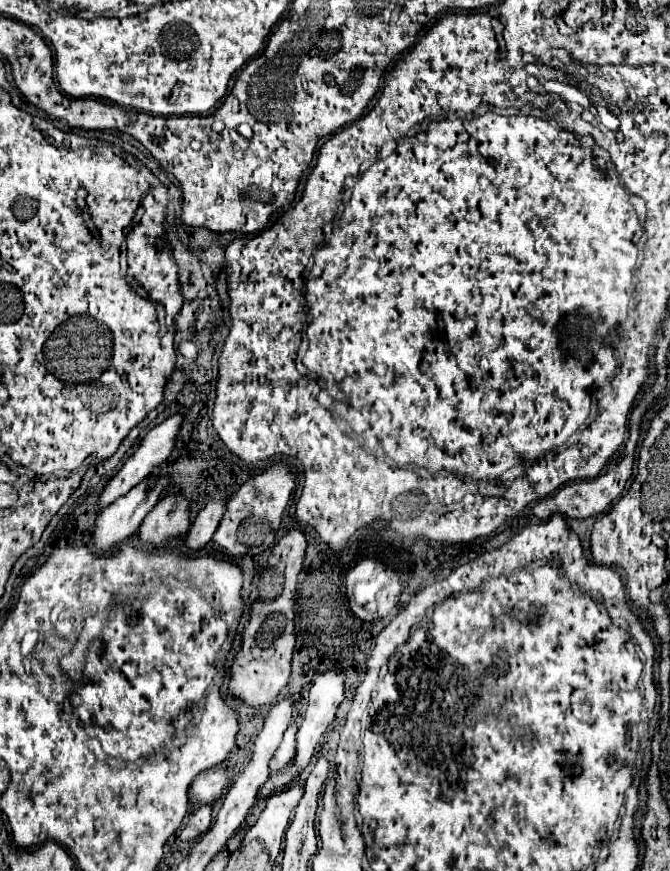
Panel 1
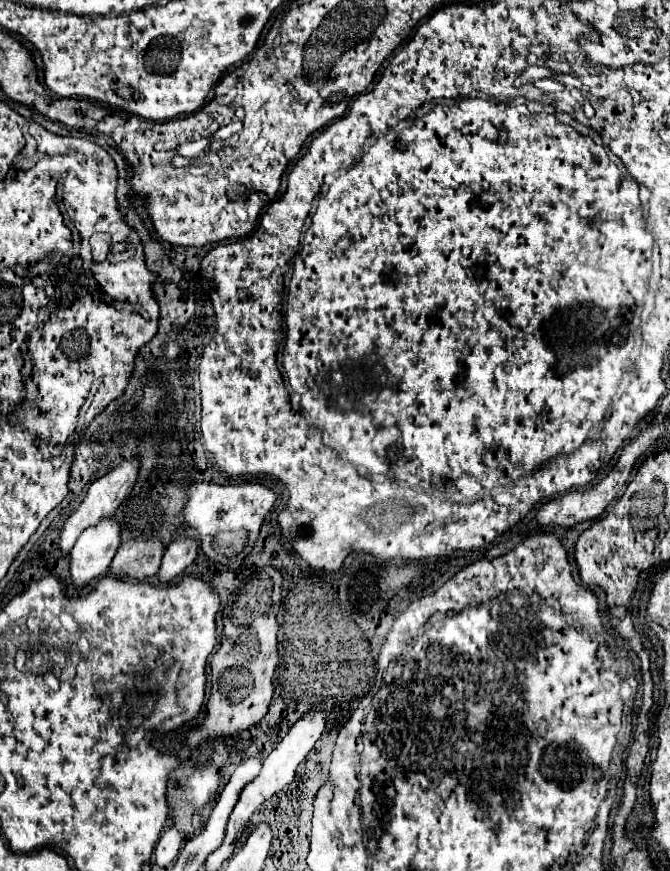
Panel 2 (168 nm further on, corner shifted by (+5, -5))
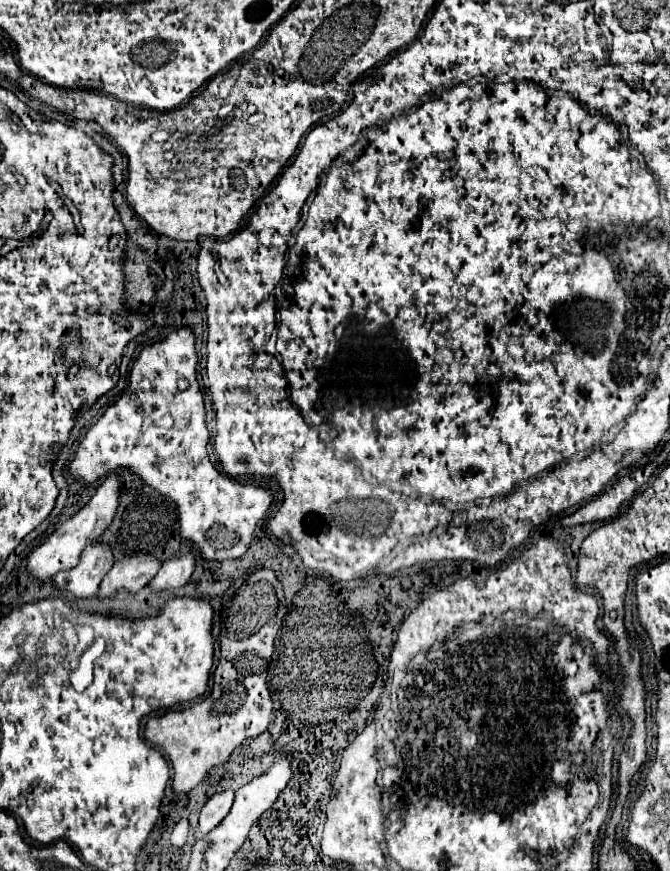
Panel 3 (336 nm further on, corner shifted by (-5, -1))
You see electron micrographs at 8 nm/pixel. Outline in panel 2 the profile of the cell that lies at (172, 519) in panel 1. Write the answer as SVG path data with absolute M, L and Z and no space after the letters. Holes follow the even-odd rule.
M128 540L118 548L112 564L108 566L108 574L148 580L158 572L162 554L164 546L158 540Z

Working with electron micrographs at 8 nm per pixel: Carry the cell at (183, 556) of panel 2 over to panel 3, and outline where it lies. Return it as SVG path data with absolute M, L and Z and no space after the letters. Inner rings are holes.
M190 552L188 554L180 554L180 556L172 556L162 564L158 574L150 582L150 586L154 590L180 588L190 580L190 576L194 572L194 566L196 566L196 558Z

